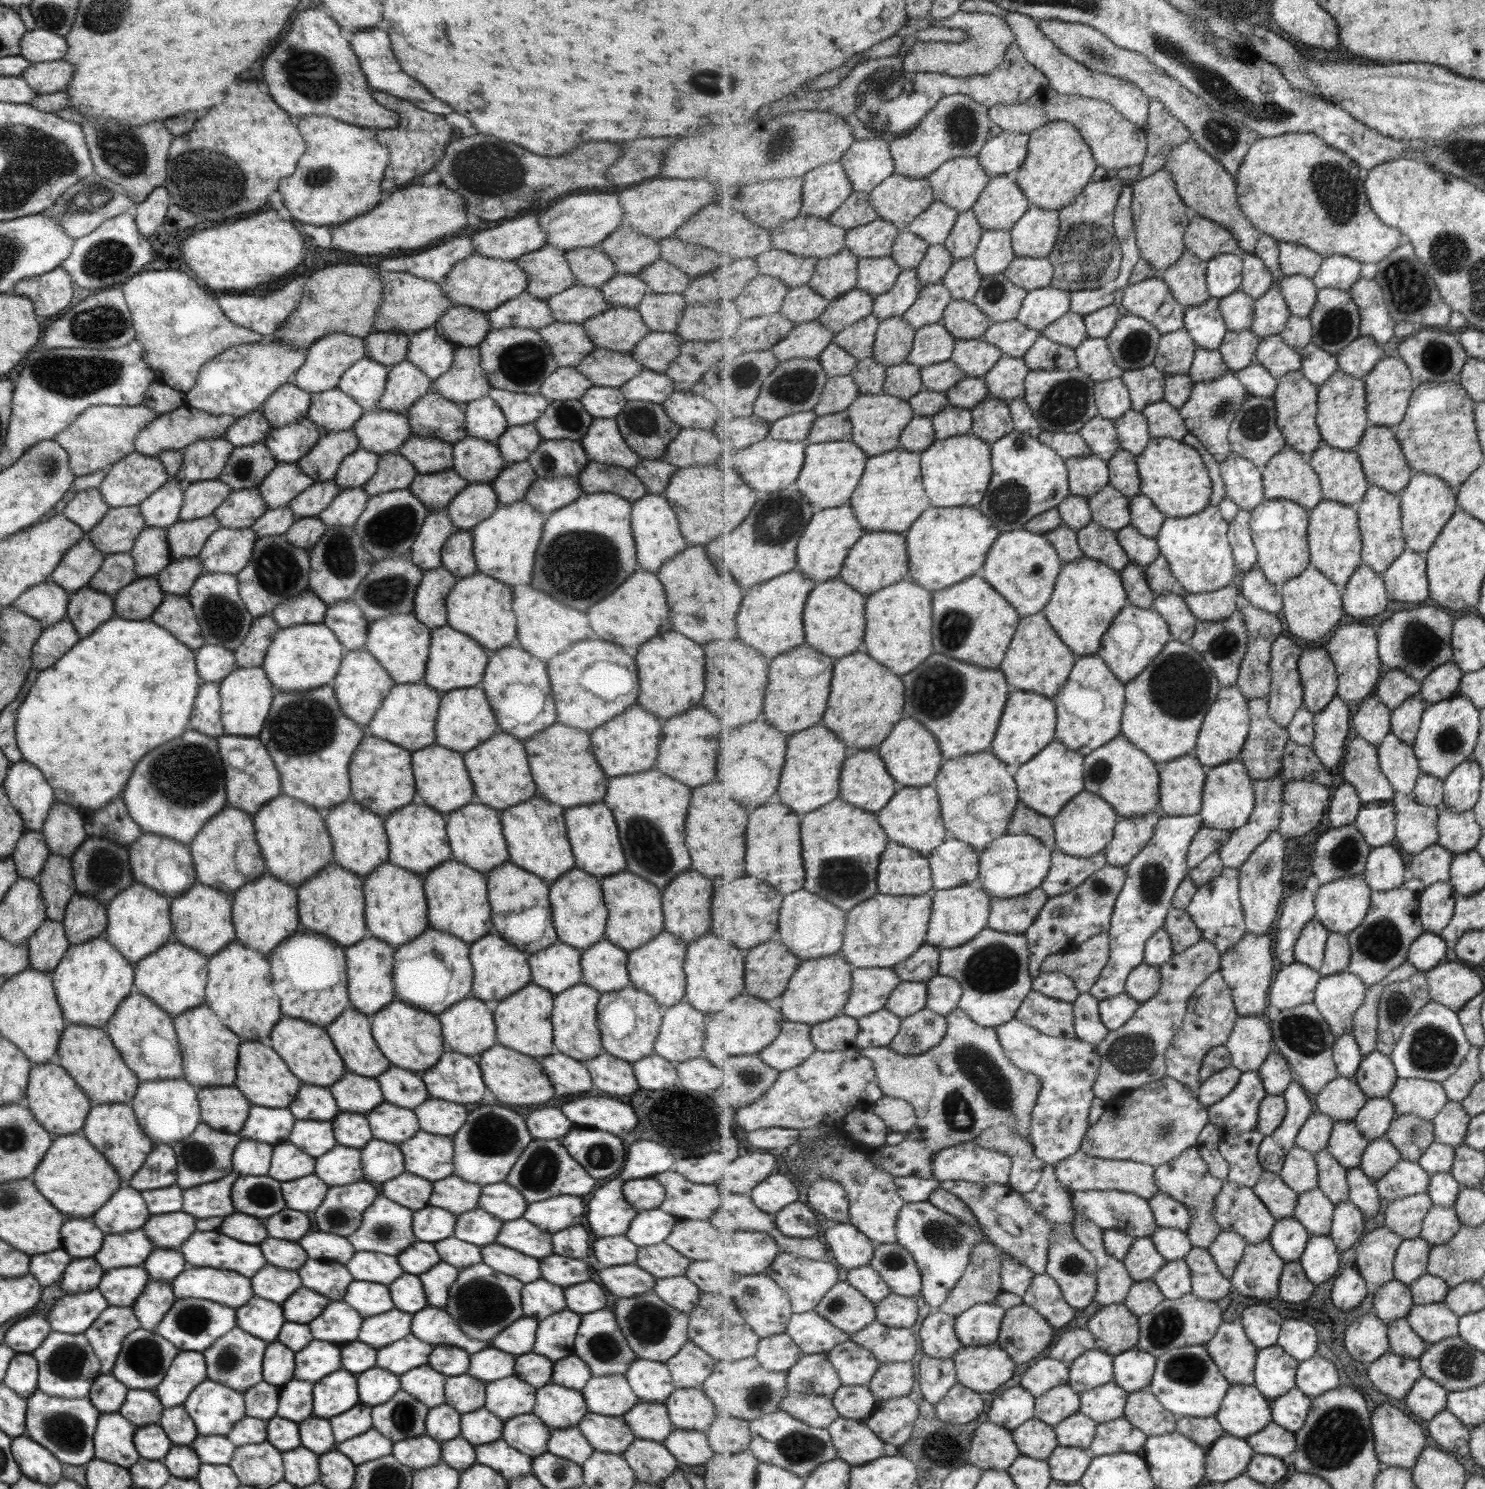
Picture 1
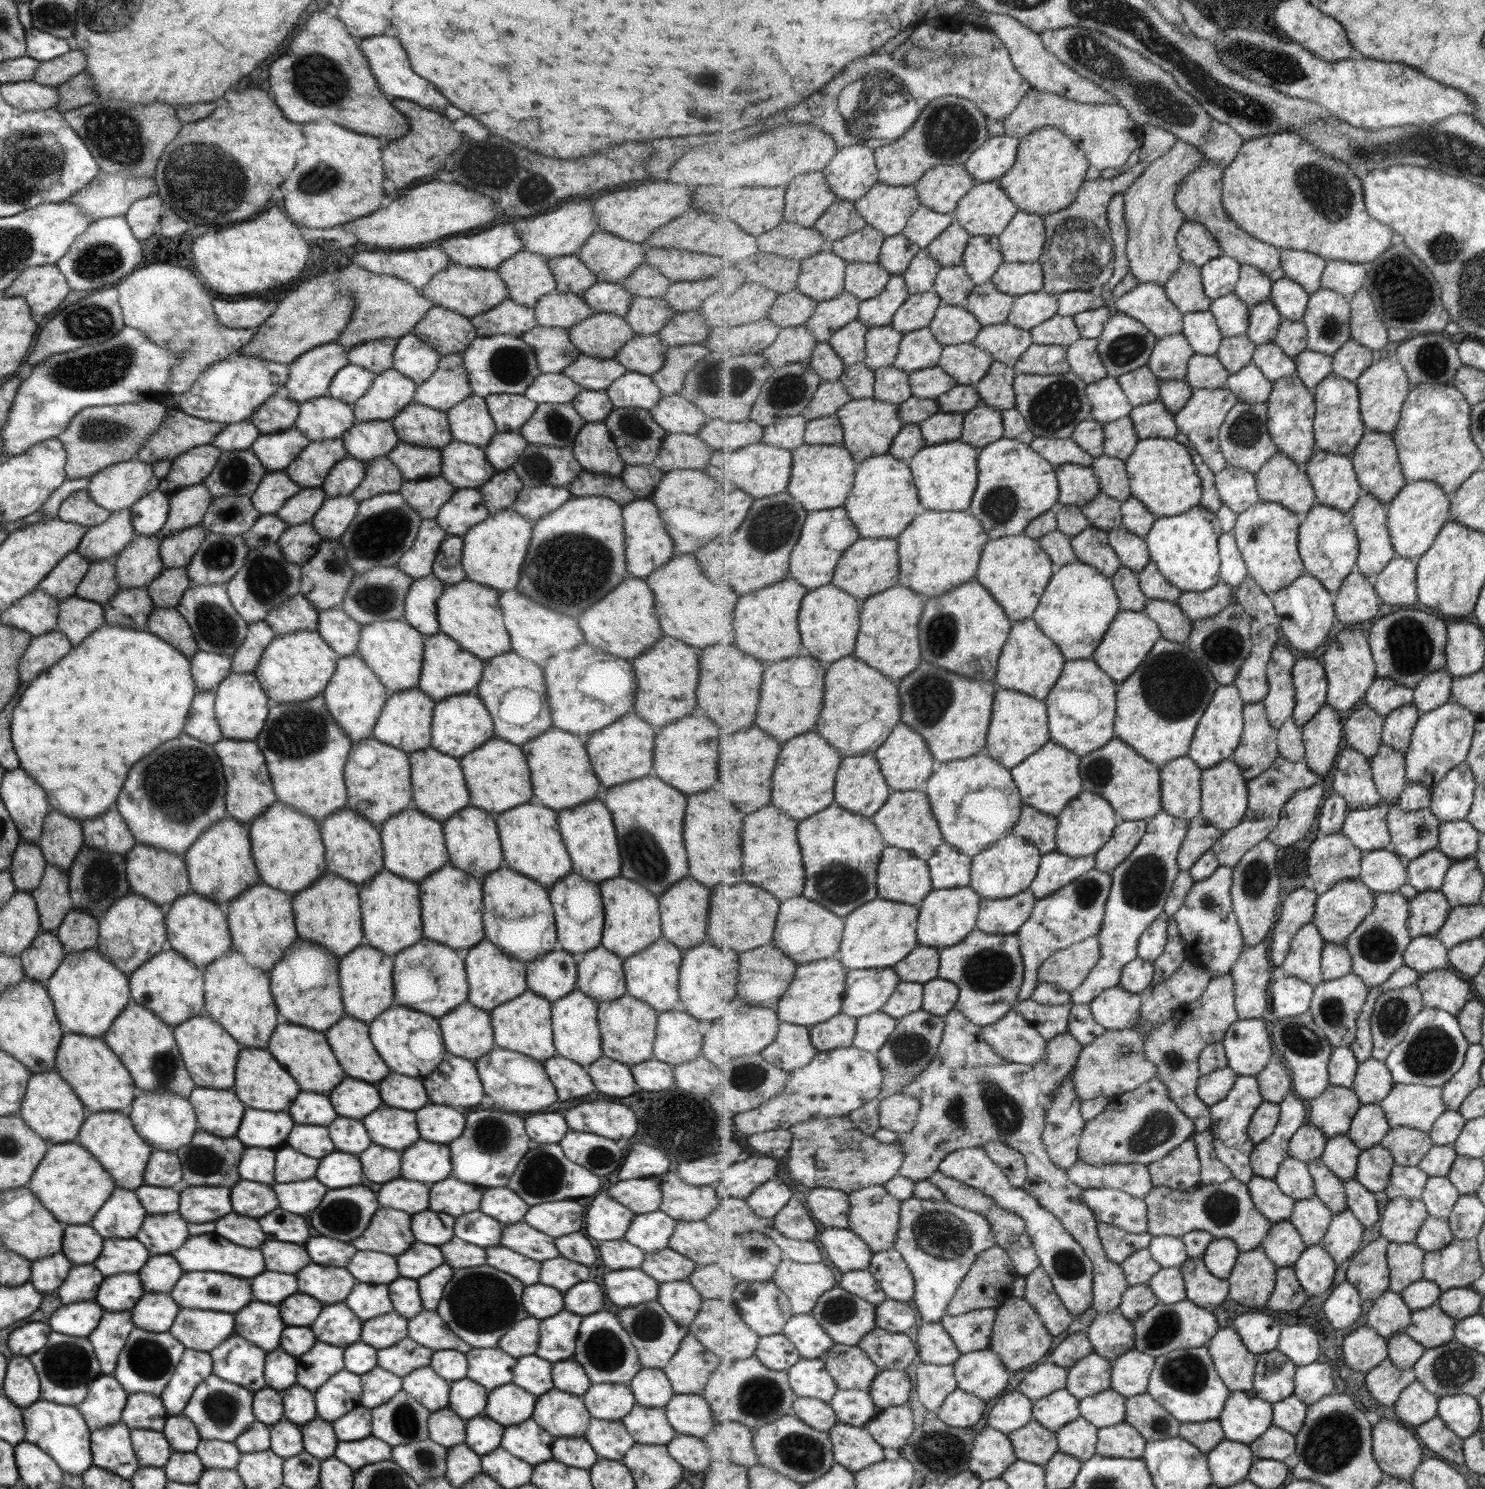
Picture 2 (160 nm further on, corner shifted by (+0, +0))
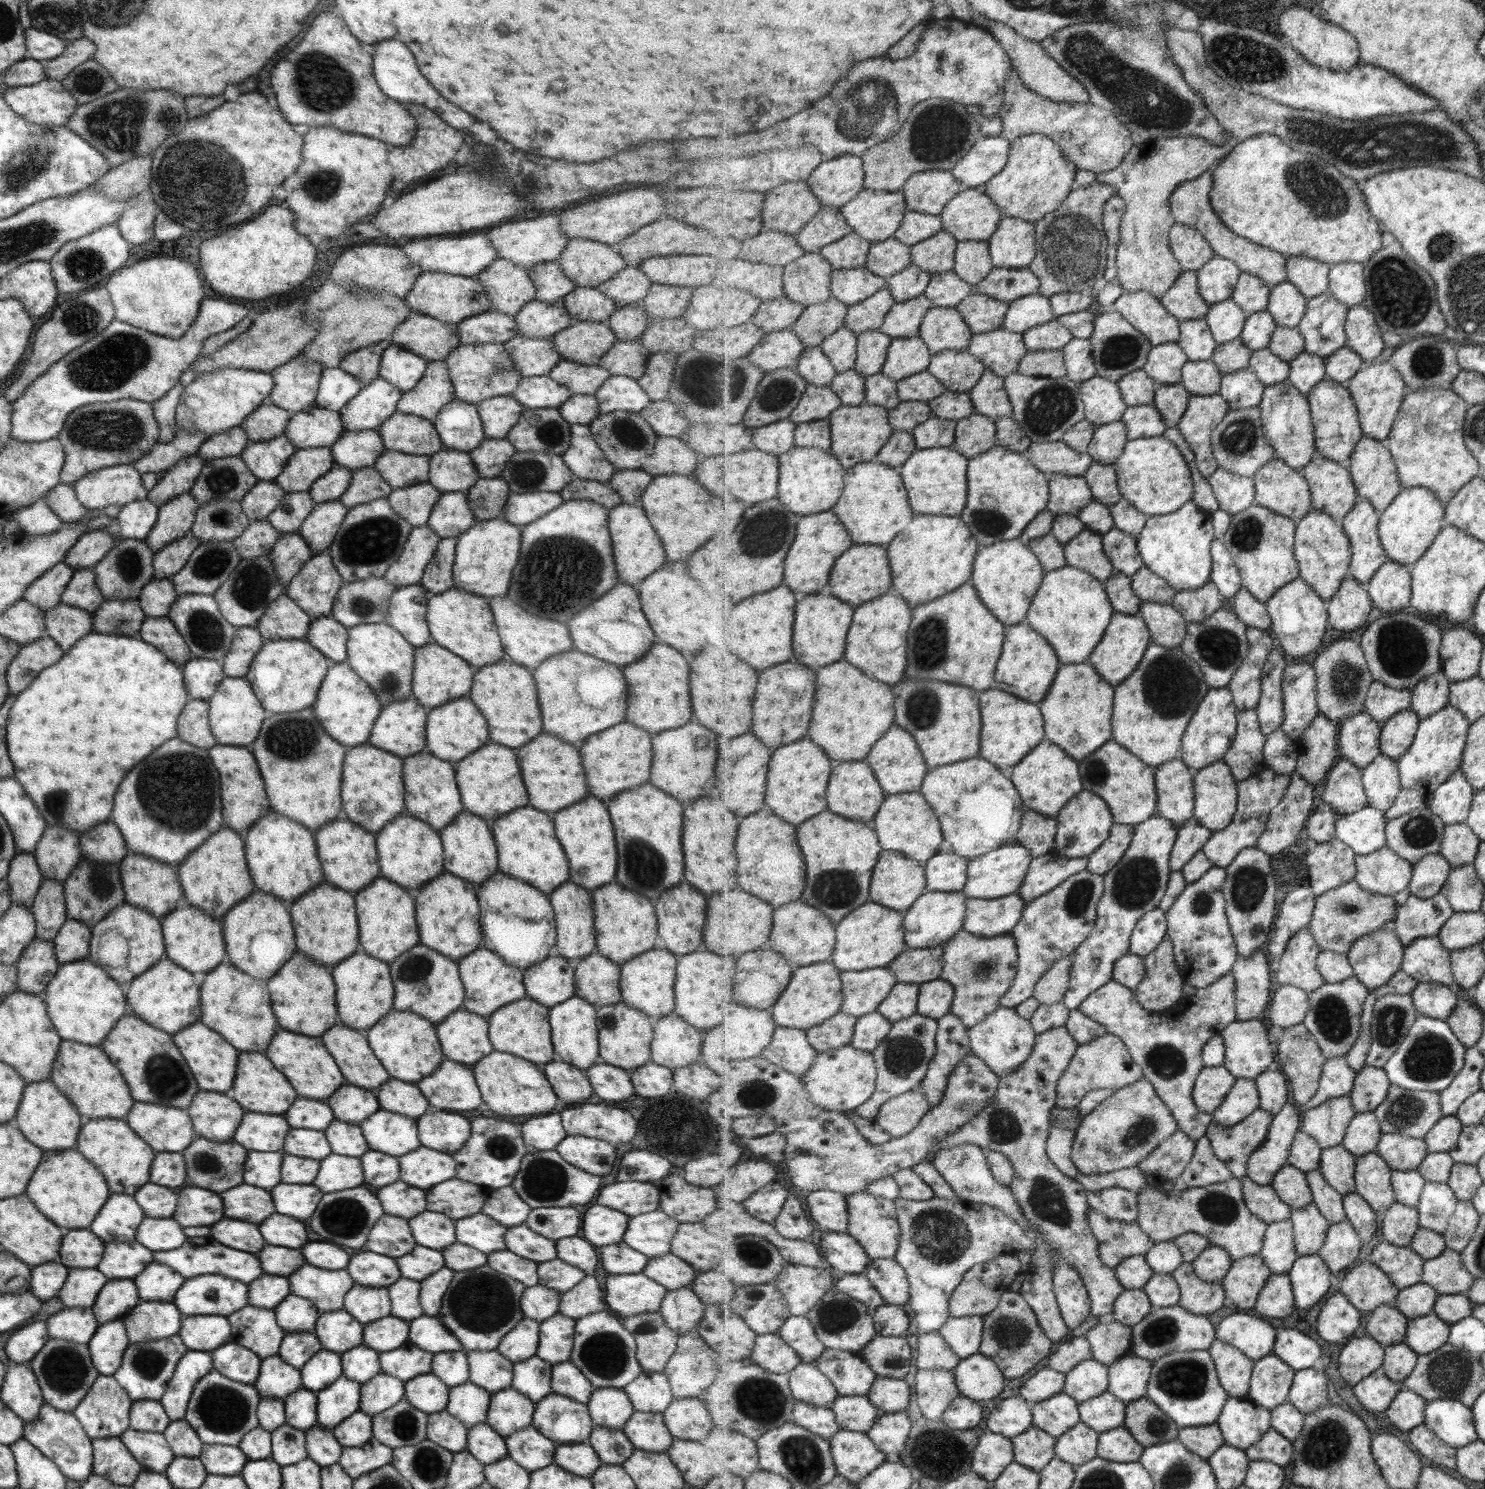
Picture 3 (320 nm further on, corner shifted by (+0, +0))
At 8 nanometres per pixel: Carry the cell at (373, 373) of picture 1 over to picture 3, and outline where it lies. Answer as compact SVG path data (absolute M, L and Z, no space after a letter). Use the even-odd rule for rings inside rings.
M339 367L322 369L314 404L331 412L338 412L357 394L360 384Z

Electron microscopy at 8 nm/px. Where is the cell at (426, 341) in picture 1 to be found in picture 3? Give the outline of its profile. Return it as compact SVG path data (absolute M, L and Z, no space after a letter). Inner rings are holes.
M390 343L381 353L377 377L393 385L401 393L407 392L408 390L411 390L417 382L419 382L421 376L423 376L423 372L425 372L426 364L427 361L422 358L403 350L396 344Z

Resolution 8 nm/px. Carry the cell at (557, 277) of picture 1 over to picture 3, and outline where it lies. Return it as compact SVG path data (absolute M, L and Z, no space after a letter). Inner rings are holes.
M495 257L475 276L487 295L489 310L514 317L519 309L534 300L535 289L527 276L527 268Z

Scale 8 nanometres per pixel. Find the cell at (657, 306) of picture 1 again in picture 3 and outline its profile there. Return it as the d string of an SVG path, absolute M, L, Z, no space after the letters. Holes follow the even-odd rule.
M636 303L614 310L606 318L605 324L617 341L627 342L639 339L649 320L639 303Z

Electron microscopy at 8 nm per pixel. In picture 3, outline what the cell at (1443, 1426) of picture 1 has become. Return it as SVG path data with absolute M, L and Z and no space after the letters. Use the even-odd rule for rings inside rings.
M1425 1423L1411 1430L1408 1437L1415 1450L1429 1458L1432 1464L1456 1472L1458 1449L1441 1440Z

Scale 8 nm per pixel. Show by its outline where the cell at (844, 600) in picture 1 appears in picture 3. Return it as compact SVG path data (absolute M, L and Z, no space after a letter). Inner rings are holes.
M833 594L802 596L796 608L793 661L809 667L824 667L844 658L850 626L856 609Z

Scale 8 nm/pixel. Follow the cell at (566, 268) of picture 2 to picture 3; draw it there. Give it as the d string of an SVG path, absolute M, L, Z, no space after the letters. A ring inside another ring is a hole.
M556 260L534 264L528 269L527 276L535 289L534 300L548 305L577 287L574 282L561 274Z

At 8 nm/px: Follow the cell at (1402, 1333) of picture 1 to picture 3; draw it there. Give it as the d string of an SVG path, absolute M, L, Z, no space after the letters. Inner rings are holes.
M1405 1342L1390 1345L1385 1349L1386 1357L1382 1367L1386 1370L1387 1376L1393 1382L1405 1381L1418 1365L1420 1354L1417 1354Z

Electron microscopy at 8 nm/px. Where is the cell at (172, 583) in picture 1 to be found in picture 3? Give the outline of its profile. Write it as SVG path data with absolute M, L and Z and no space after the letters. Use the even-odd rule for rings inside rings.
M153 579L143 586L137 600L146 618L159 618L167 615L176 598L170 579Z

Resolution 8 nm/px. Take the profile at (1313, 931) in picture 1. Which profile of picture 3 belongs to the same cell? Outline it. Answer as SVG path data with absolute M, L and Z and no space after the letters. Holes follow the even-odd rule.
M1310 927L1301 929L1287 945L1280 956L1276 979L1279 985L1293 985L1312 993L1325 985L1318 969L1318 956L1322 950L1315 940Z

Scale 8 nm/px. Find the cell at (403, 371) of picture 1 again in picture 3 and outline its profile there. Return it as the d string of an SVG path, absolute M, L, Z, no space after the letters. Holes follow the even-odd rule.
M377 378L371 383L365 385L357 391L357 394L338 410L339 420L345 431L350 430L376 430L378 426L386 419L395 413L395 405L401 392L393 385Z

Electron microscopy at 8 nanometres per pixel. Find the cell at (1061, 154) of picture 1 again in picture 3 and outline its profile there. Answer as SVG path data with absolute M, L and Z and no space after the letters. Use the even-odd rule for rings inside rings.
M1029 134L1020 137L1011 144L1010 158L1001 174L997 174L982 188L991 200L1000 208L1005 217L1022 218L1027 222L1037 223L1050 212L1057 210L1075 188L1079 168L1053 139L1043 134Z

